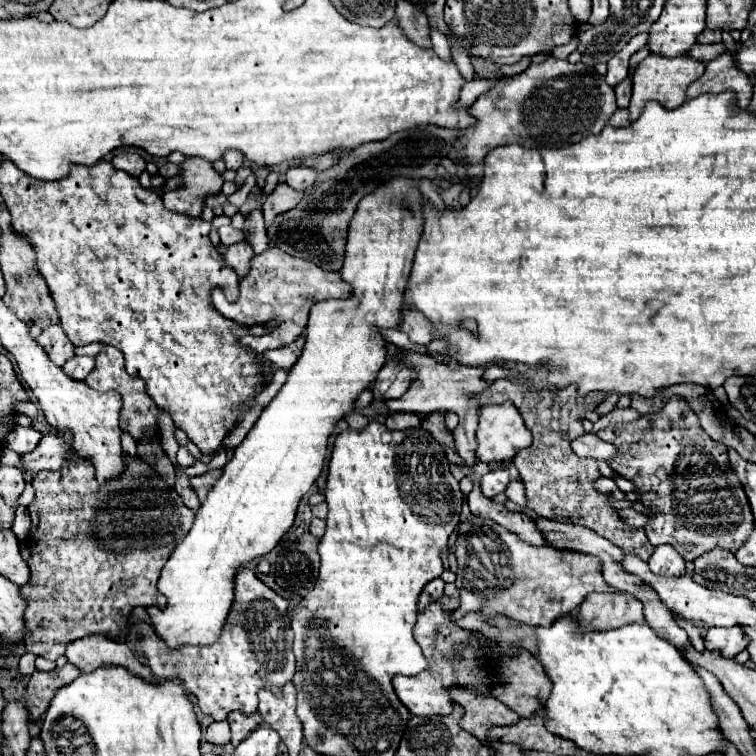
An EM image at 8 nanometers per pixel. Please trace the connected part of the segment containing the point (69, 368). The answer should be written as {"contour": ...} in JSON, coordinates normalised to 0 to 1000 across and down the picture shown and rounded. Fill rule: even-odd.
{"contour":[[[98,471],[93,474],[87,481],[85,481],[85,492],[93,497],[93,500],[101,500],[101,503],[114,503],[114,497],[119,495],[124,484],[124,474],[122,471]]]}

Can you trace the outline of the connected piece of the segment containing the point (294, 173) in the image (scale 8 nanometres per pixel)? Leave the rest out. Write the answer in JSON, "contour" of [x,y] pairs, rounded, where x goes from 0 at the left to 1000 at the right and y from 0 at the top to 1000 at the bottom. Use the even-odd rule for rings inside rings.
{"contour":[[[384,222],[378,228],[378,243],[389,251],[405,251],[415,243],[418,238],[418,228],[413,222]]]}

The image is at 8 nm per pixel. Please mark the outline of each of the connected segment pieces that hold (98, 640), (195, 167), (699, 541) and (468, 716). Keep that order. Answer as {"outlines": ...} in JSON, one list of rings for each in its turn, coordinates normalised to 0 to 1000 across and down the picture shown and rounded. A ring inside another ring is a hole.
{"outlines":[[[[122,839],[87,852],[87,873],[106,881],[108,892],[116,892],[132,881],[164,881],[177,894],[193,902],[209,902],[196,881],[185,878],[175,860],[164,849],[151,849],[135,839]]],[[[246,209],[246,214],[241,217],[238,235],[243,246],[217,257],[214,267],[222,278],[249,283],[254,288],[265,286],[272,259],[288,257],[296,241],[296,235],[280,222],[280,214],[267,209]]],[[[892,524],[873,545],[849,550],[841,558],[804,563],[794,569],[791,577],[812,587],[817,595],[815,603],[804,611],[804,616],[828,635],[839,638],[839,651],[844,651],[844,661],[865,680],[865,685],[860,685],[852,696],[862,722],[886,720],[907,743],[918,743],[926,733],[939,730],[950,722],[963,730],[974,730],[989,714],[992,704],[997,701],[997,685],[992,664],[971,622],[963,619],[963,593],[952,590],[952,585],[942,585],[942,579],[937,577],[929,579],[926,556],[905,526]]],[[[598,910],[595,921],[616,939],[611,963],[630,974],[638,984],[646,984],[643,968],[648,960],[677,960],[688,952],[683,942],[677,942],[672,934],[651,921],[627,921],[616,910]]]]}

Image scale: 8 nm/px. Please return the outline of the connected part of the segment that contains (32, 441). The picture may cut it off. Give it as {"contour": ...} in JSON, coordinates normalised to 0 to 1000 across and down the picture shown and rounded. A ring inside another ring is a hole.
{"contour":[[[19,561],[19,569],[13,574],[8,574],[3,590],[13,593],[13,595],[19,595],[24,601],[34,601],[34,598],[42,598],[50,590],[53,579],[56,579],[56,574],[50,569],[45,569],[40,563],[32,566],[32,563]]]}

